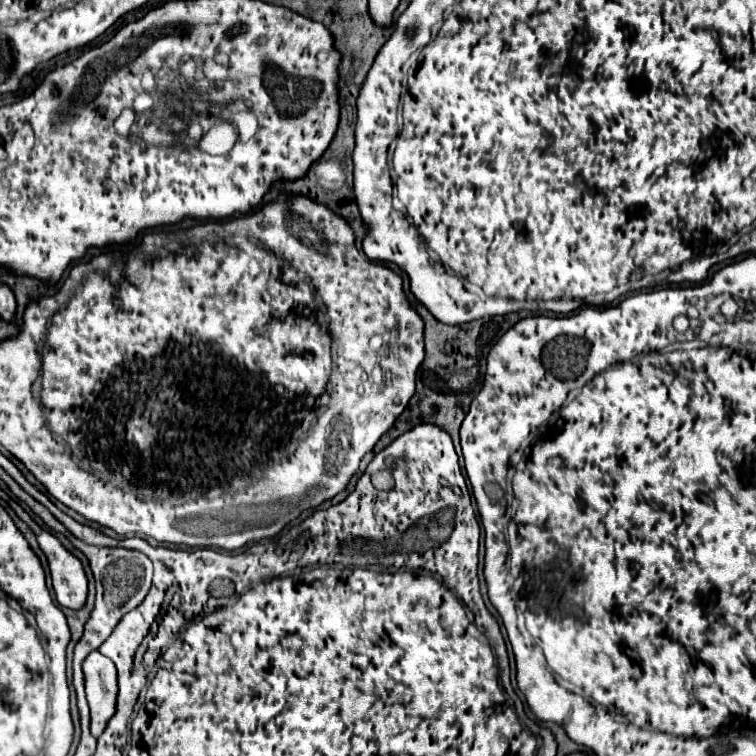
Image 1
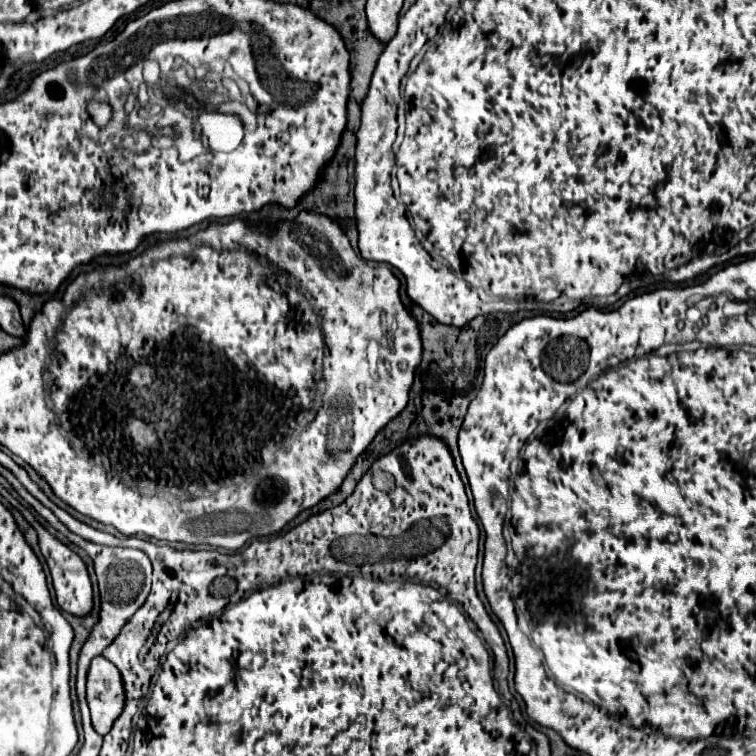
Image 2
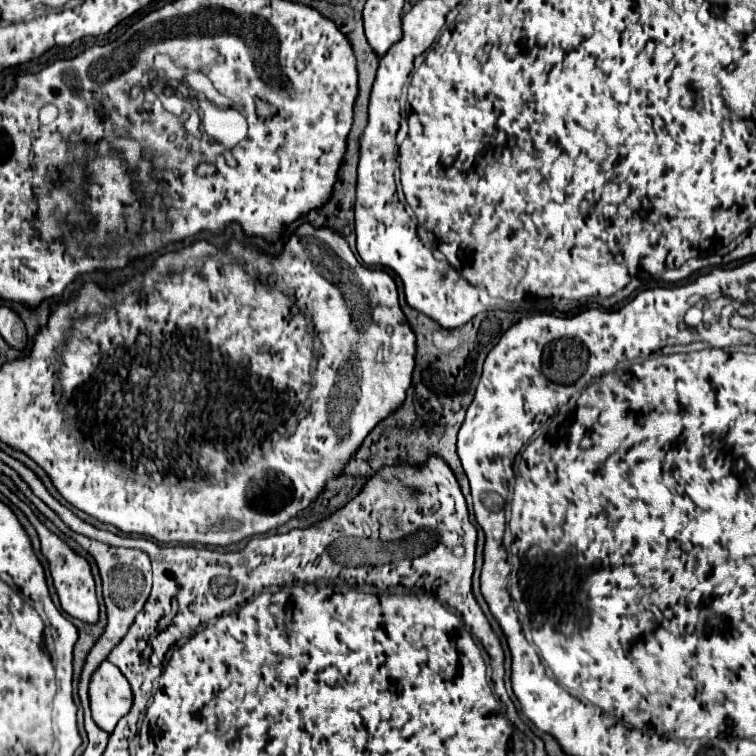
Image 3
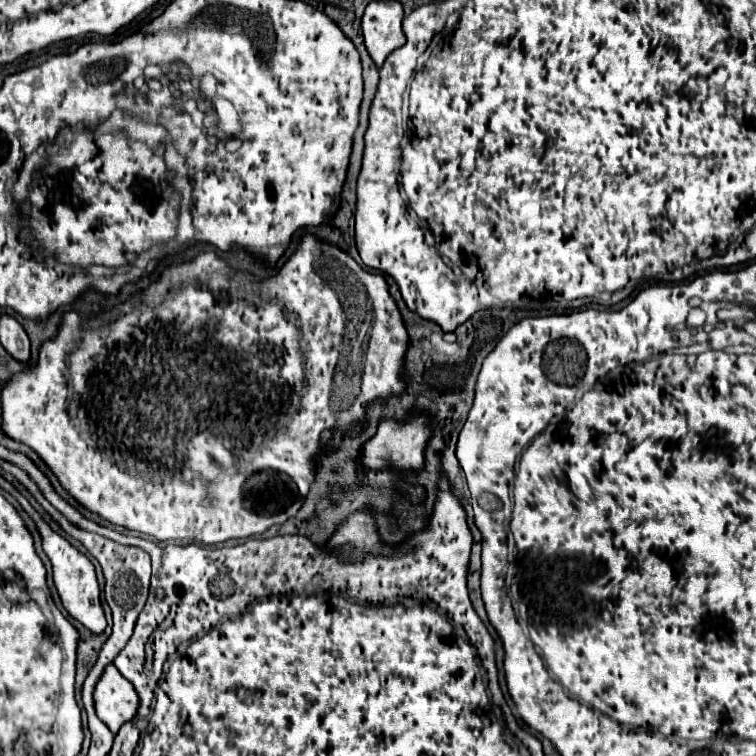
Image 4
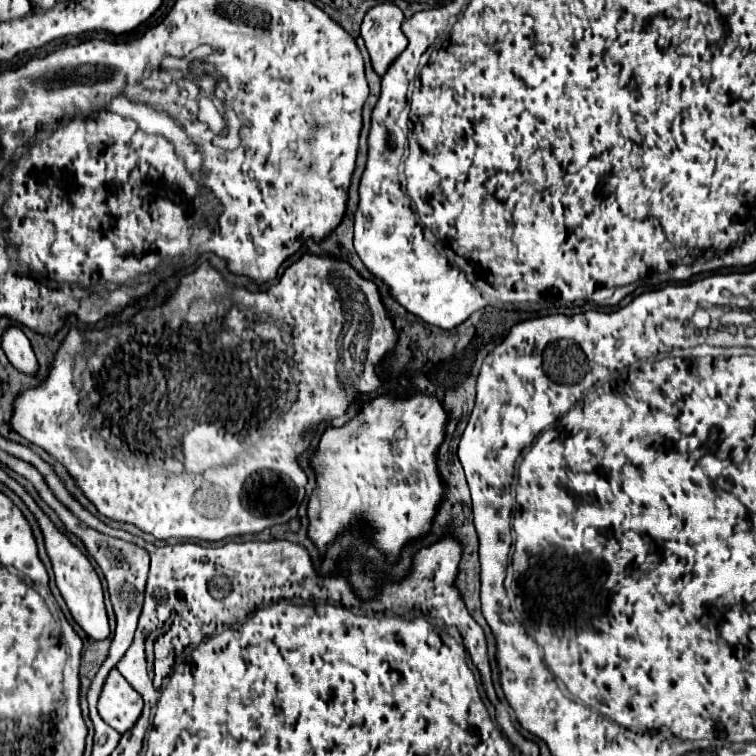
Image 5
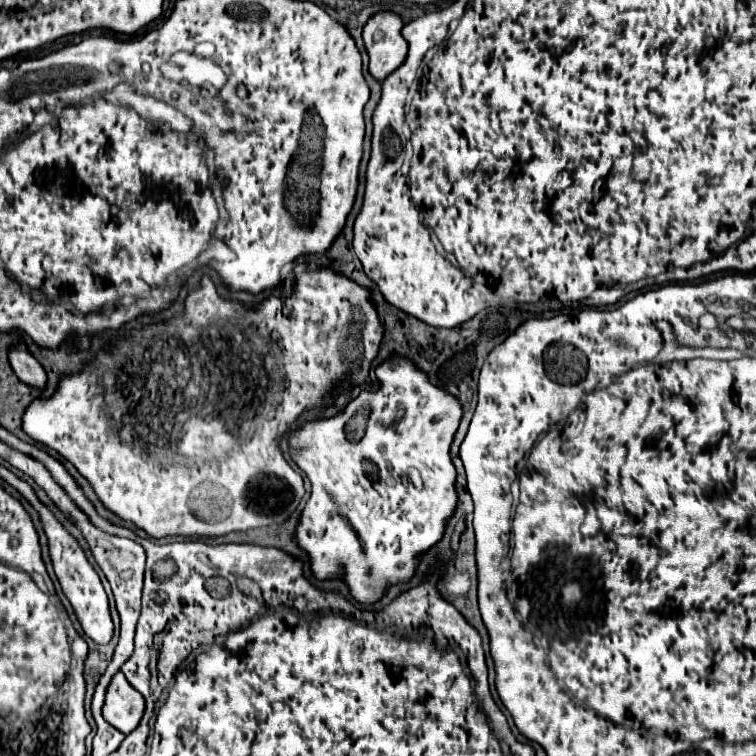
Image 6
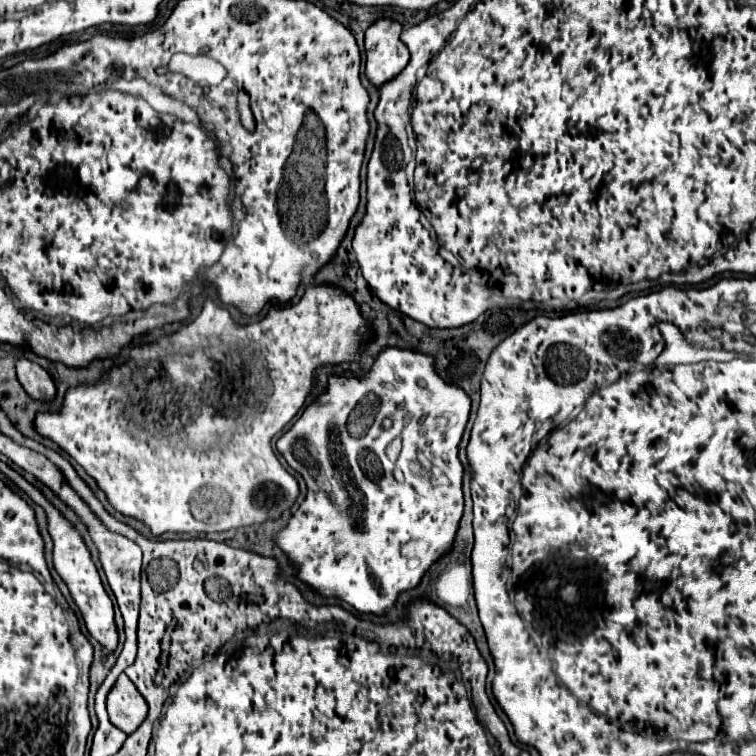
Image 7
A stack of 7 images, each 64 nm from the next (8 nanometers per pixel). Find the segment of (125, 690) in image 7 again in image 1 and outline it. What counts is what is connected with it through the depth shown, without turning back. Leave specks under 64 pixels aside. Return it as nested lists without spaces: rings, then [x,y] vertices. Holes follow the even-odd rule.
[[[98,650],[90,652],[82,664],[86,700],[90,704],[90,732],[98,738],[116,712],[116,666]]]

